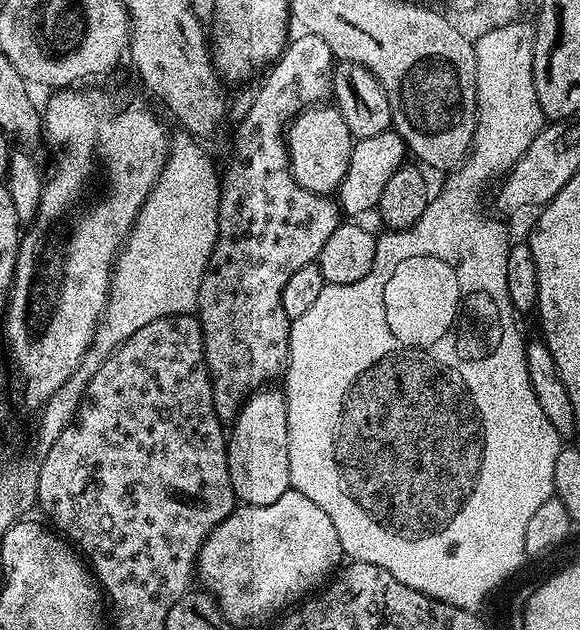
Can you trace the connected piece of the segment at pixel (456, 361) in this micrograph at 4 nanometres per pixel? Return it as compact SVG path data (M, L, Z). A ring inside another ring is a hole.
M515 21L508 25L501 25L500 28L492 29L491 32L485 33L484 36L473 42L474 52L476 53L478 124L474 130L474 142L469 155L462 160L457 169L445 176L446 184L443 185L442 192L439 195L437 192L431 198L422 216L411 227L406 227L403 231L390 231L389 233L385 233L386 235L384 233L378 235L376 261L372 261L372 269L368 273L368 277L360 277L360 281L356 281L352 285L327 283L324 289L320 289L320 297L313 303L312 309L307 309L298 319L291 322L290 359L286 362L286 370L284 372L284 380L286 379L284 394L286 396L286 412L288 413L288 469L290 470L290 485L293 490L304 493L304 497L308 501L312 501L314 506L319 507L322 510L322 514L328 517L332 530L338 534L338 545L341 554L347 560L355 563L380 565L384 569L388 569L388 573L392 573L392 577L396 577L396 581L400 581L400 585L408 585L408 589L416 589L428 597L439 599L448 605L463 607L465 611L472 612L479 610L481 601L486 595L486 587L490 587L490 583L498 583L498 579L502 579L502 575L506 575L506 571L510 571L510 567L514 567L514 563L518 563L518 559L528 559L526 546L524 545L524 533L528 529L528 521L536 514L536 509L540 509L540 505L544 505L544 501L548 501L554 495L556 457L564 446L563 440L556 433L556 429L552 429L552 421L548 421L544 409L540 409L540 401L536 401L536 393L532 393L532 381L528 381L528 361L526 360L527 340L525 338L522 339L521 333L518 332L518 323L514 320L516 312L514 306L510 304L510 298L508 297L508 253L512 246L512 238L510 239L505 225L500 220L493 219L492 216L485 215L482 212L482 194L485 193L486 186L494 178L497 180L499 177L505 176L511 165L522 156L524 149L528 149L528 145L532 145L534 138L539 135L542 128L548 122L546 115L540 109L540 101L536 101L536 89L534 88L534 78L532 77L534 28L529 22L527 24L522 22Z

